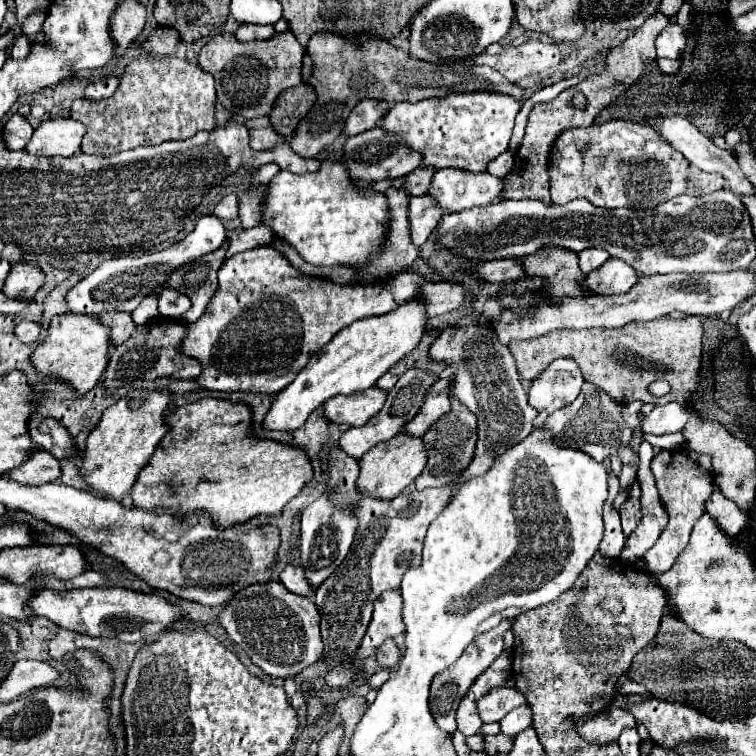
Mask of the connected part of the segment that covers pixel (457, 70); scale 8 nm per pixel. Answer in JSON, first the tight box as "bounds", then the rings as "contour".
{"bounds":[291,30,525,156],"contour":[[[325,30],[315,32],[309,38],[301,78],[317,92],[317,100],[309,114],[297,124],[291,138],[291,148],[299,156],[317,156],[325,146],[339,138],[345,120],[353,106],[363,98],[377,98],[387,102],[419,102],[425,98],[447,96],[453,92],[483,92],[493,90],[507,96],[525,100],[525,88],[509,82],[503,74],[489,66],[459,66],[459,64],[429,64],[425,60],[411,58],[405,50],[389,44],[387,40],[367,34],[365,42],[347,38],[343,34]]]}

